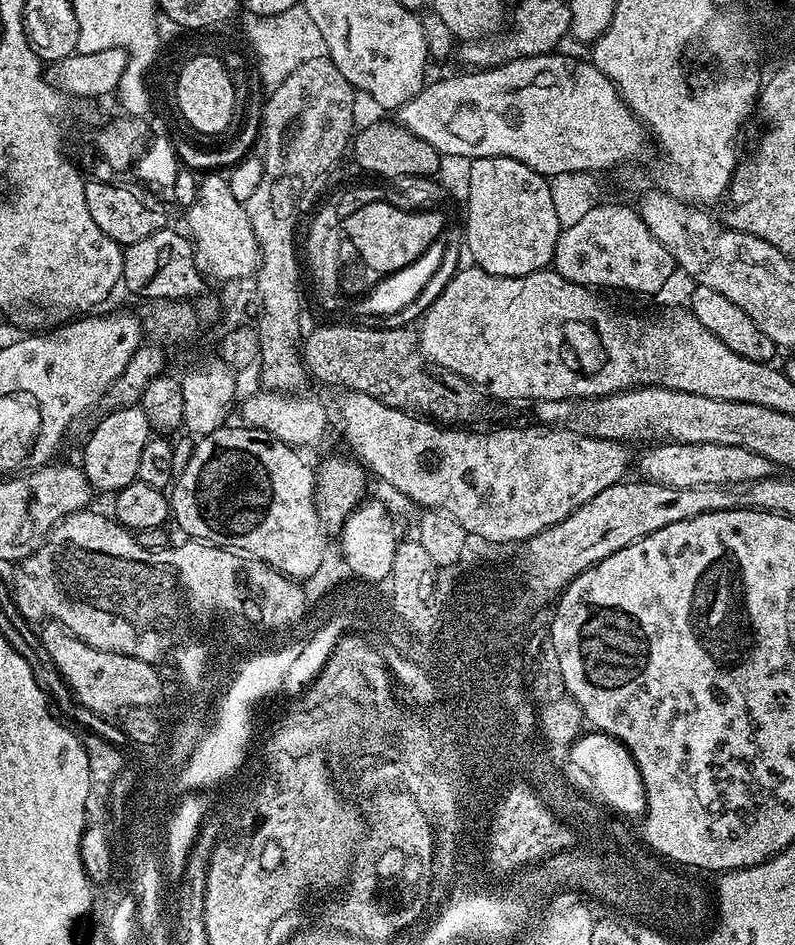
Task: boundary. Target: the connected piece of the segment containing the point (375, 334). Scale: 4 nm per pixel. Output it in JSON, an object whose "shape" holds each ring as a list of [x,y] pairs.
{"shape":[[[324,324],[302,340],[302,359],[309,377],[324,384],[341,384],[348,392],[370,394],[391,408],[402,408],[405,412],[419,414],[448,426],[456,426],[459,420],[472,420],[480,408],[481,389],[453,372],[430,366],[420,351],[417,337],[404,328],[359,328],[356,324]]]}

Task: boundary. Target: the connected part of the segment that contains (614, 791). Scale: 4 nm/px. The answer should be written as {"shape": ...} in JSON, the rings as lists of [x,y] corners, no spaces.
{"shape":[[[594,731],[583,733],[570,746],[571,767],[577,770],[588,780],[593,797],[613,813],[623,816],[639,817],[647,811],[645,802],[645,786],[641,781],[641,774],[637,764],[628,749],[620,741],[613,739],[603,732]]]}

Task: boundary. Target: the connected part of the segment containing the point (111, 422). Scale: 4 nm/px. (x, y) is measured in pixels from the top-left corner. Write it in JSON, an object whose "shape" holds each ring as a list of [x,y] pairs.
{"shape":[[[139,406],[113,408],[105,413],[84,444],[82,467],[93,490],[97,493],[115,494],[133,484],[139,477],[142,450],[147,446],[153,431]]]}

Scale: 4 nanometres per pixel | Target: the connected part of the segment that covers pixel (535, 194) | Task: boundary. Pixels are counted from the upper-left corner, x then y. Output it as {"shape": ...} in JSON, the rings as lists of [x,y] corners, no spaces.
{"shape":[[[478,158],[466,170],[466,183],[470,186],[468,221],[464,232],[468,235],[468,252],[472,255],[471,263],[495,276],[525,276],[545,271],[552,263],[552,255],[561,234],[557,211],[551,198],[551,186],[542,174],[522,166],[514,158]]]}

